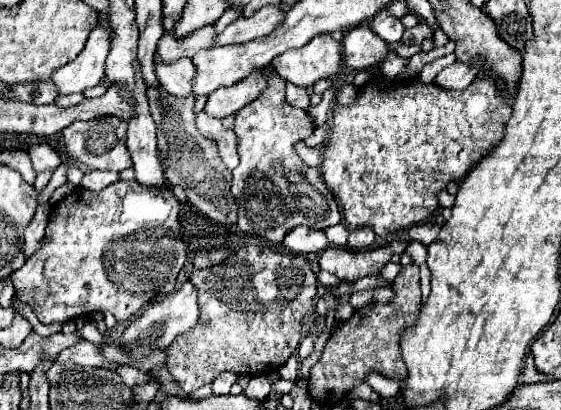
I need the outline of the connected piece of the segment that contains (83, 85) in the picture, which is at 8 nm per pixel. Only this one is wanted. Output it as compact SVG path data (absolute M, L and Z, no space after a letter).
M96 26L84 46L84 50L70 64L52 74L52 82L58 88L58 96L84 92L100 84L104 78L104 60L110 50L110 34L104 26Z

